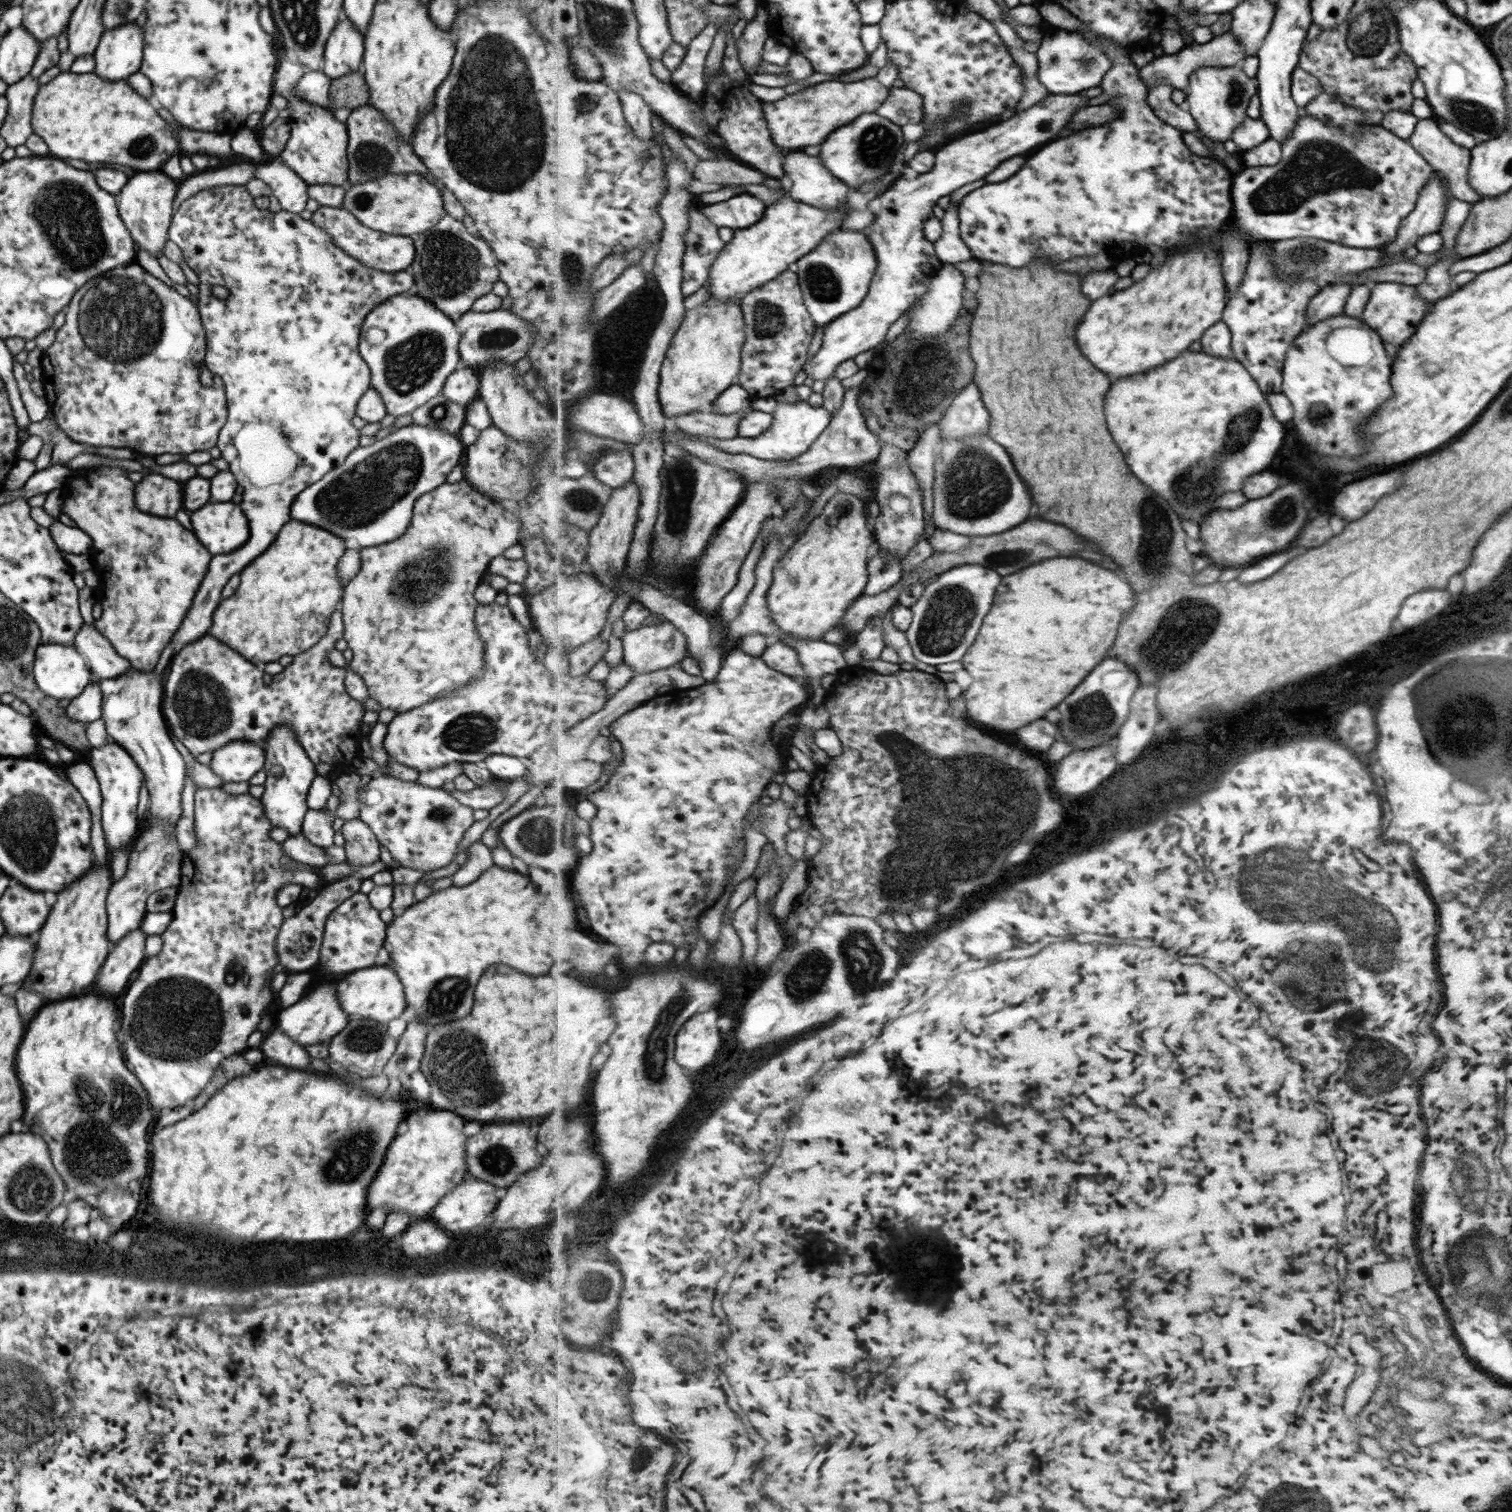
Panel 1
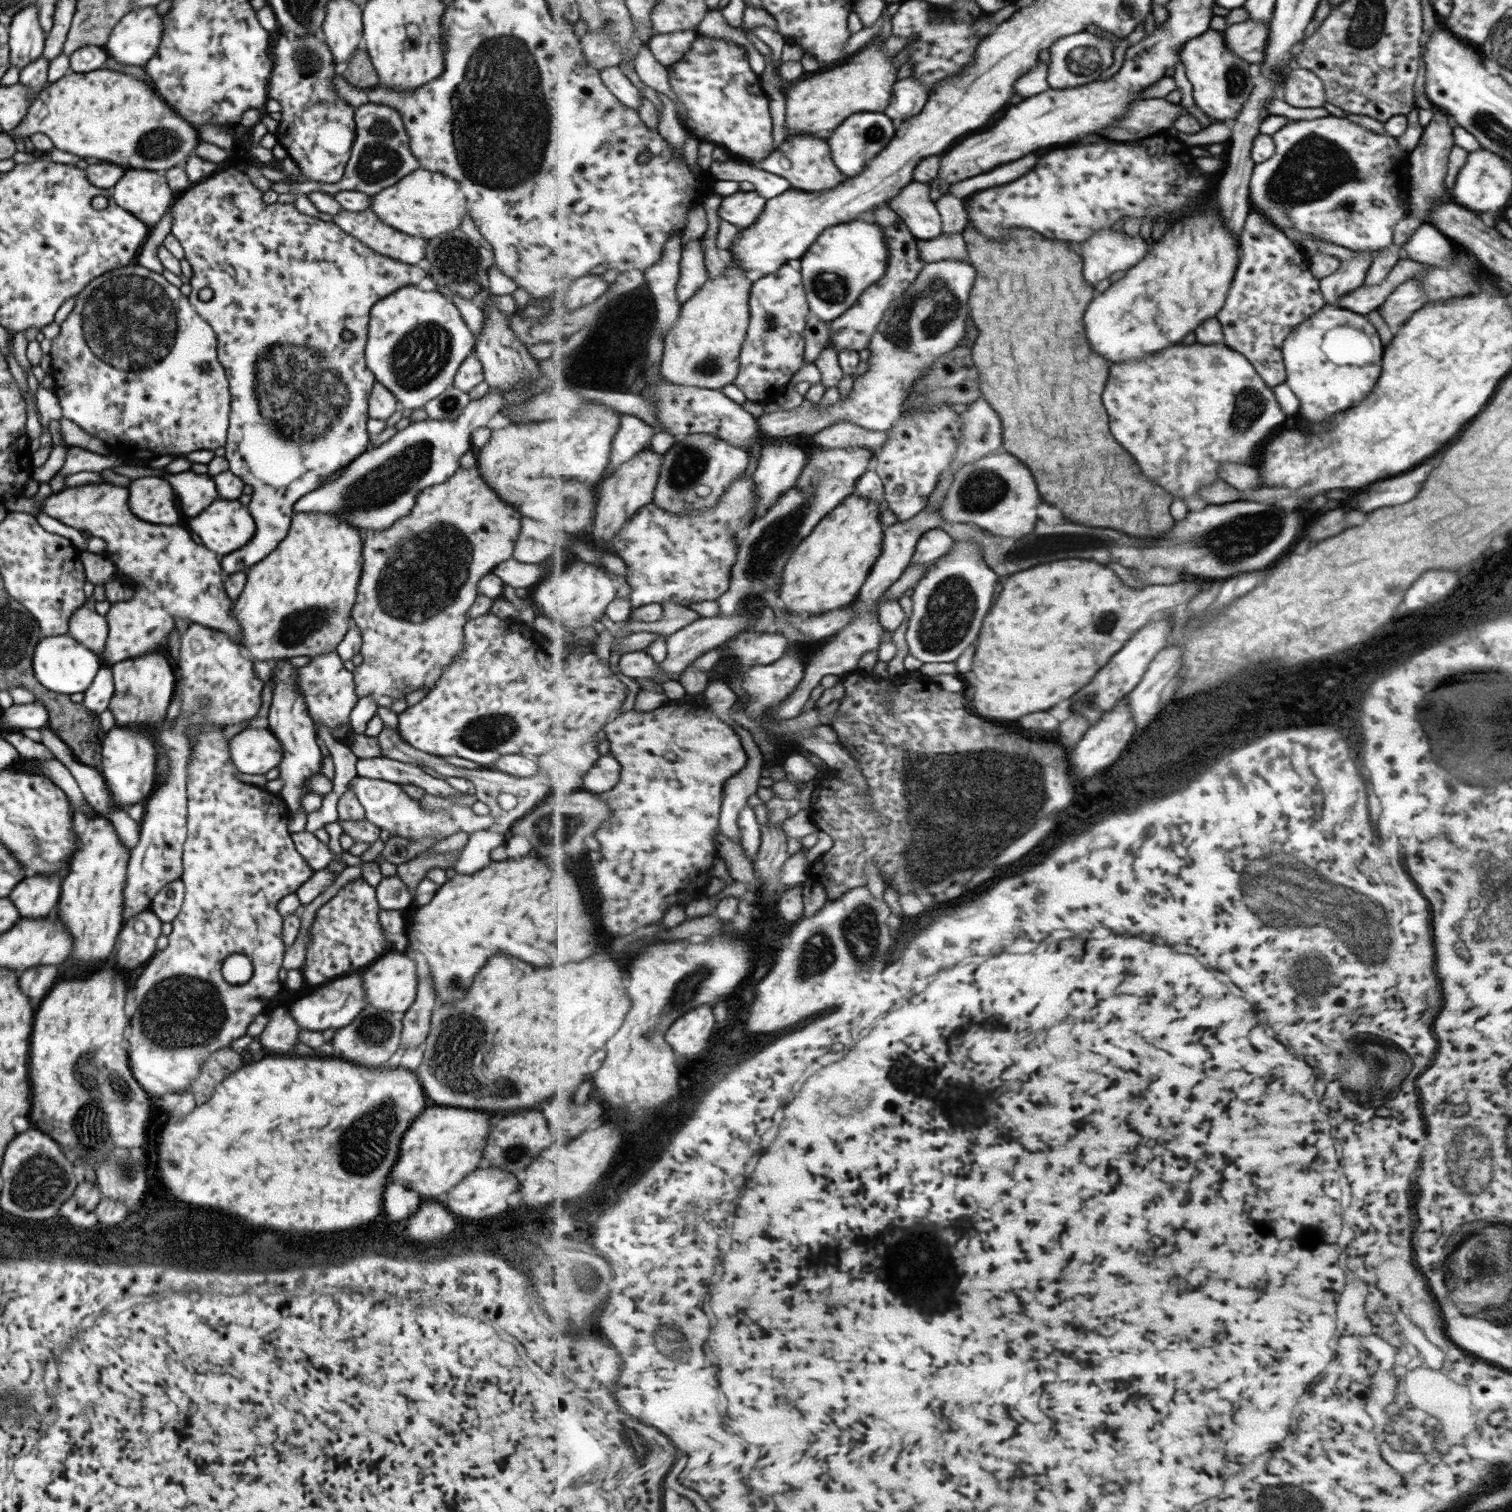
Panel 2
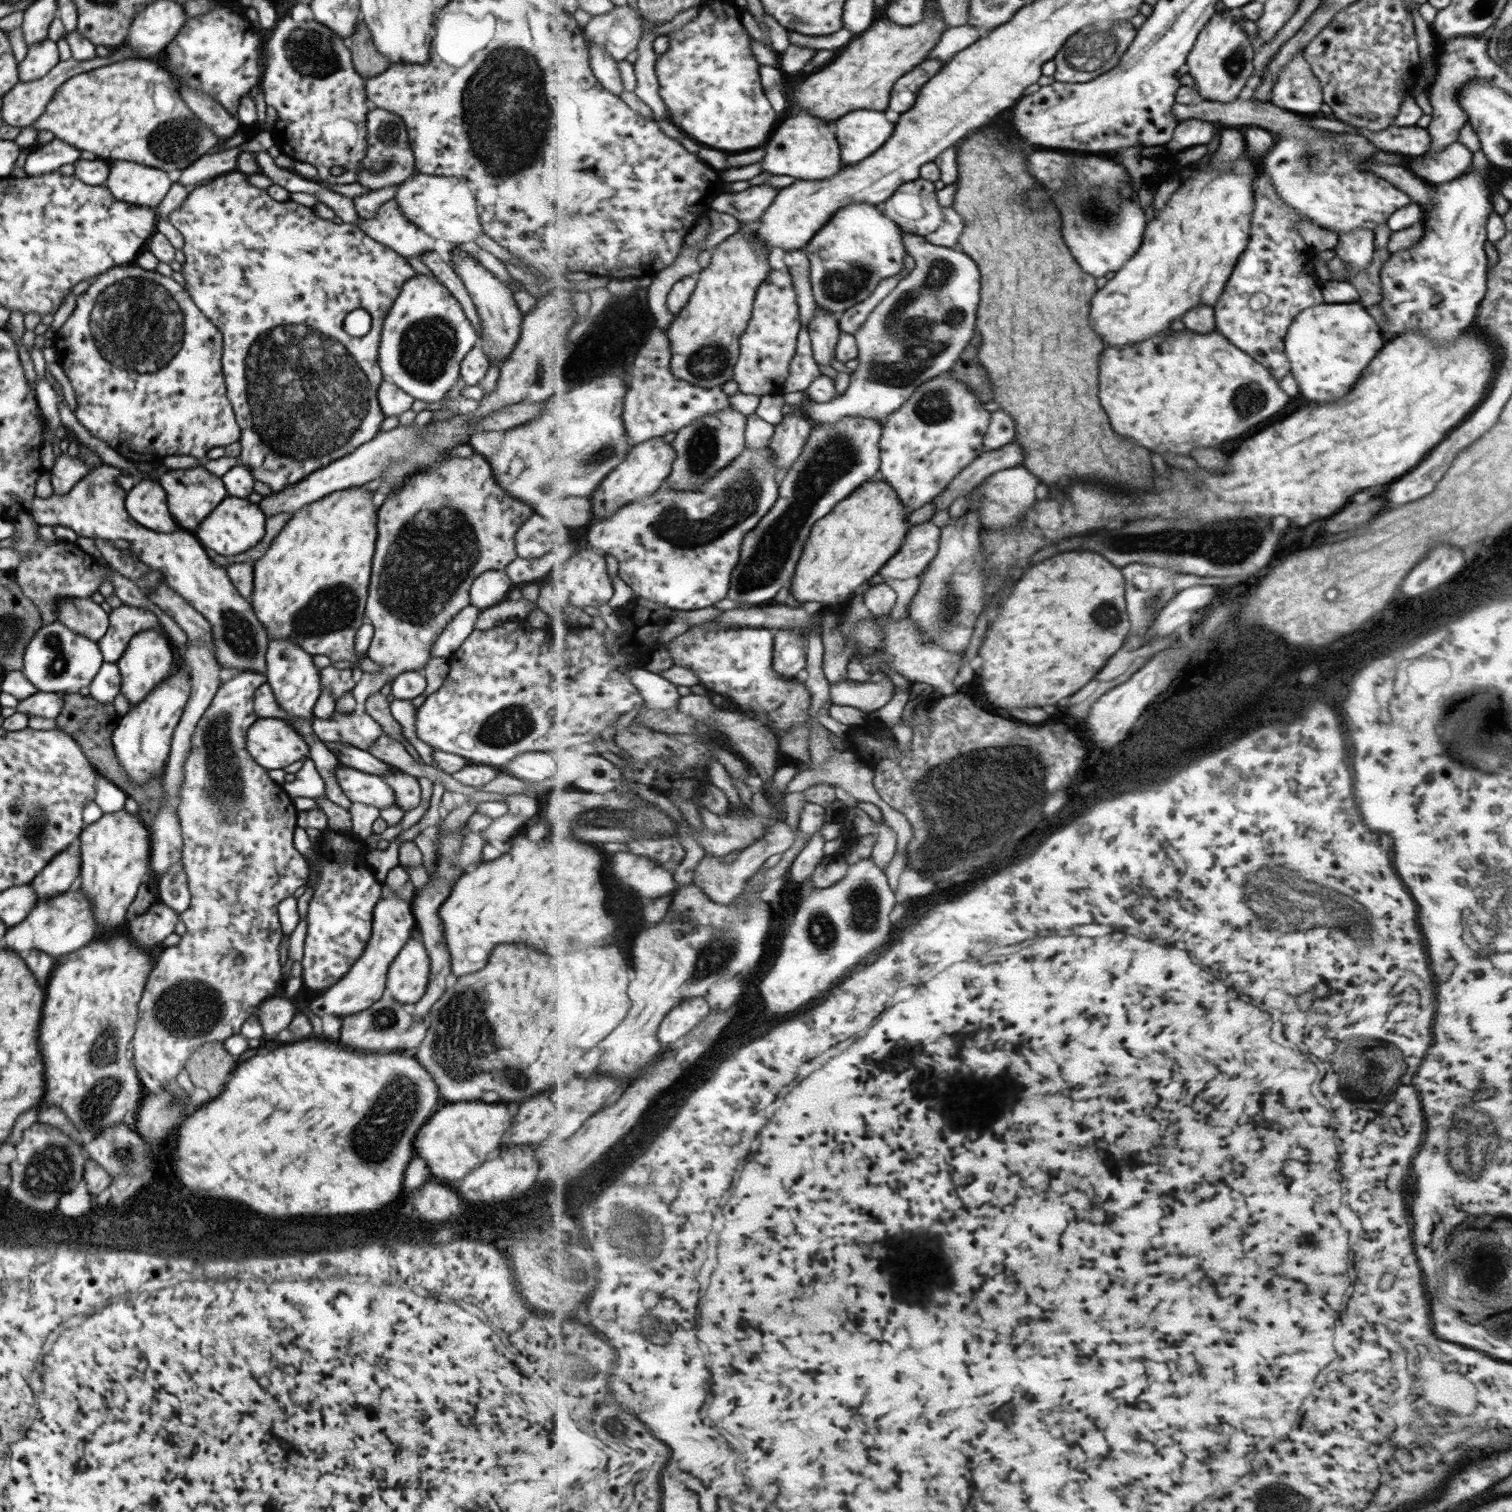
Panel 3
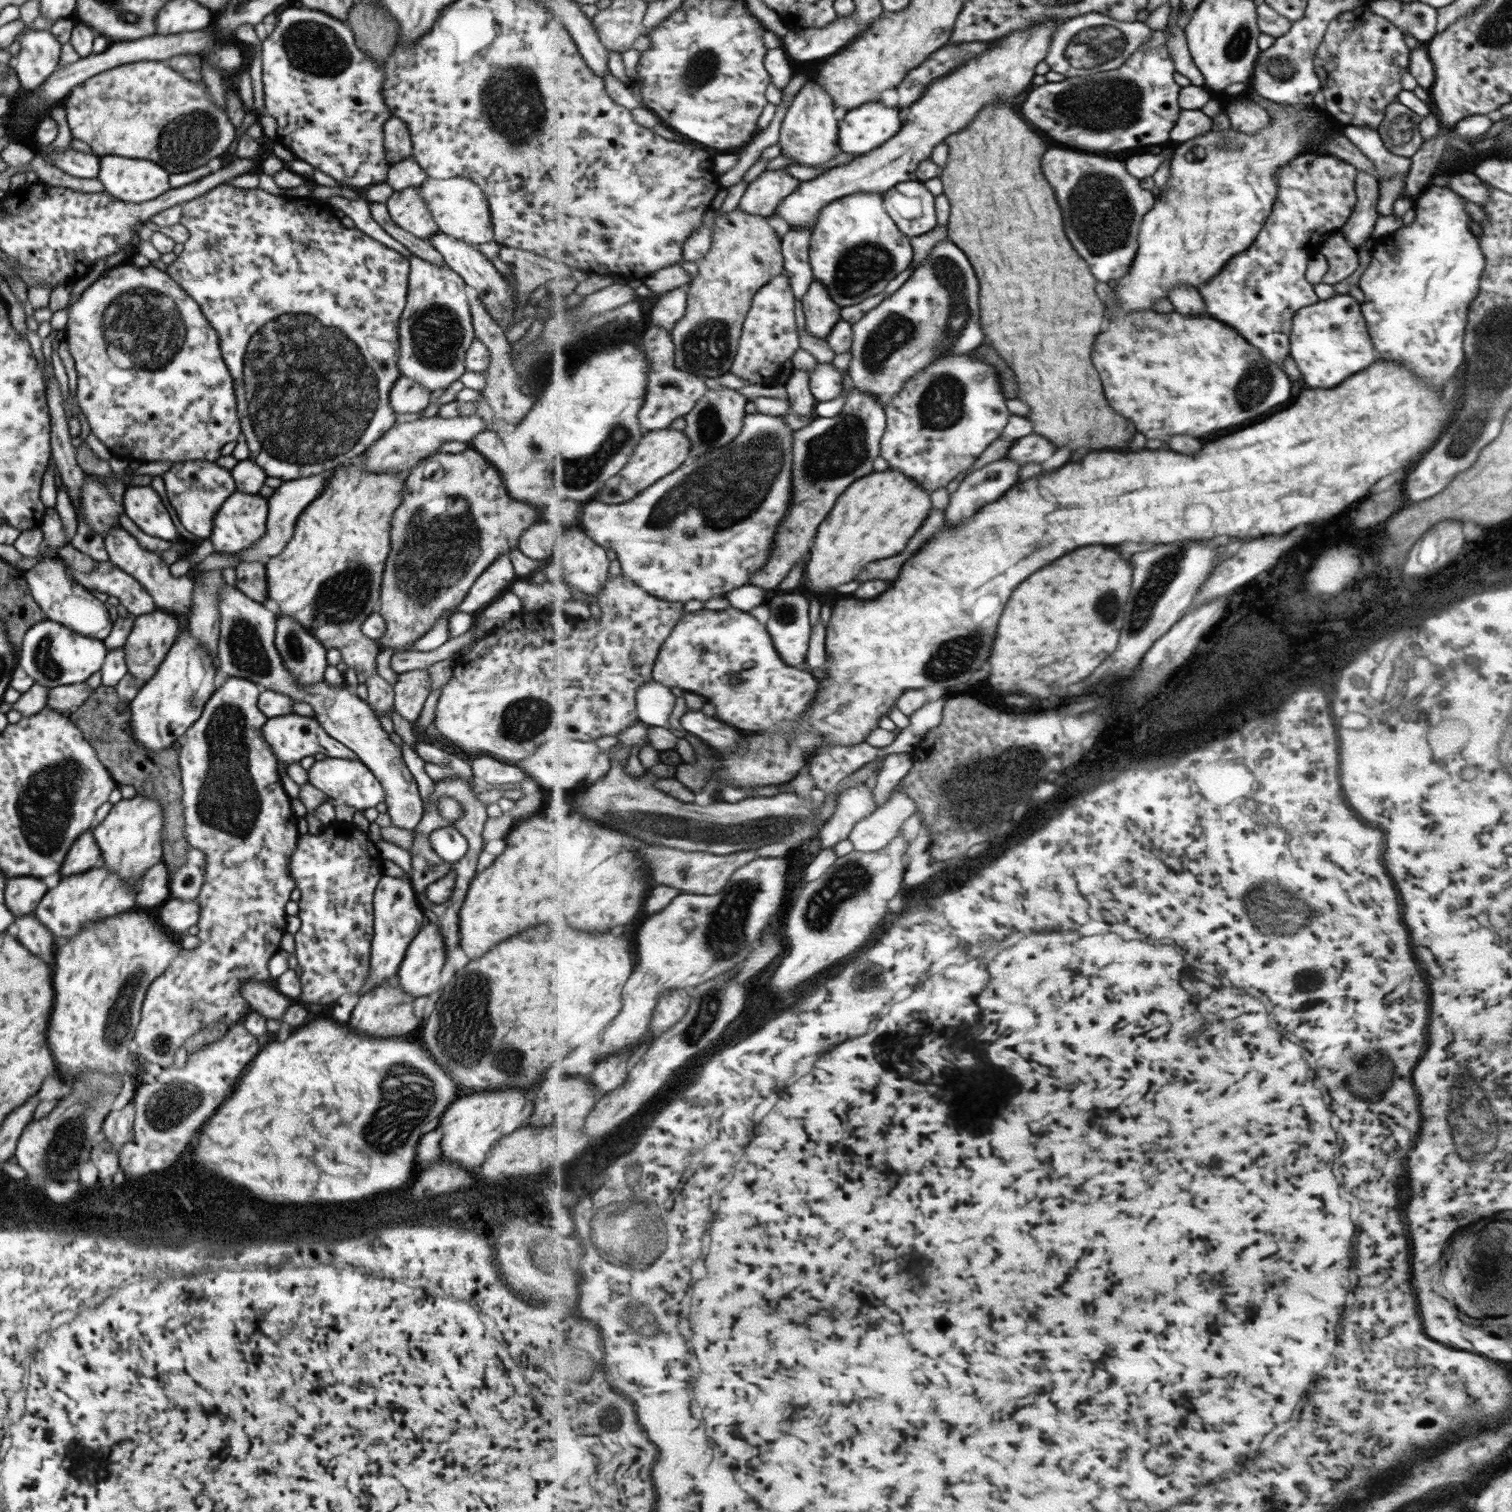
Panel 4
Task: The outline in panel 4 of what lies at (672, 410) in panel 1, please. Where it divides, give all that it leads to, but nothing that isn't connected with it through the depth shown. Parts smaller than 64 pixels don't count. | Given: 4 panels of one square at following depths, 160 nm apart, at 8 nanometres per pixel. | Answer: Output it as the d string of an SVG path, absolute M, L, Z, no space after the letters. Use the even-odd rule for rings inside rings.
M739 208L726 213L719 210L713 225L713 244L707 256L700 258L699 274L690 283L688 290L688 309L684 318L670 332L675 342L677 366L685 372L698 377L719 380L732 369L732 364L740 349L740 339L744 334L744 323L752 308L752 298L760 288L764 288L773 278L785 273L782 238L769 224L767 217L752 215Z

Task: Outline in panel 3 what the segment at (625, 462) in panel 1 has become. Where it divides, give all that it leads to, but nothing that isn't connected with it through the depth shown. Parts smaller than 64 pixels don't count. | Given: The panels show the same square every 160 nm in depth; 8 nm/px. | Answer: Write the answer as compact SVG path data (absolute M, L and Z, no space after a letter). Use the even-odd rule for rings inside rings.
M656 327L631 368L624 410L631 448L652 438L665 436L667 432L677 433L704 416L731 407L729 396L721 387L701 388L673 374L670 345L667 330Z

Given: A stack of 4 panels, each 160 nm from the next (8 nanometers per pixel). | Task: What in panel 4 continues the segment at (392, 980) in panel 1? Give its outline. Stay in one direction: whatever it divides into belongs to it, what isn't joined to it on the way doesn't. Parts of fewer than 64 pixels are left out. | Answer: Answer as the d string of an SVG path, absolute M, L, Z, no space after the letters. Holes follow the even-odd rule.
M425 922L406 948L396 975L400 987L413 998L427 996L427 994L431 994L433 990L437 990L438 987L442 986L440 970L444 965L445 951L444 943L441 942L441 939L442 936L437 926L433 923Z

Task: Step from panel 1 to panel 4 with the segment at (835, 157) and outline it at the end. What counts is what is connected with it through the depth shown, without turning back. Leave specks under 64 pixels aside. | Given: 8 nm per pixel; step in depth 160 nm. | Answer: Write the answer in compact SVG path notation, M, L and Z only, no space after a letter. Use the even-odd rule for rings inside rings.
M881 102L849 110L840 121L841 150L860 157L879 149L904 127L899 106L887 108Z

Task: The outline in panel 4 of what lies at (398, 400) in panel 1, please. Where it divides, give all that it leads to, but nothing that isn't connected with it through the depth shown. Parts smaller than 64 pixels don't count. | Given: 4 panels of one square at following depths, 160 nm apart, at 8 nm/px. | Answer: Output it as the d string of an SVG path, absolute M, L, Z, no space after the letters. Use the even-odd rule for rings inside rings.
M409 255L408 263L406 301L397 321L397 367L400 376L409 378L411 382L433 394L436 391L444 391L463 374L464 355L474 340L466 295L467 285L445 264L437 266L415 255Z

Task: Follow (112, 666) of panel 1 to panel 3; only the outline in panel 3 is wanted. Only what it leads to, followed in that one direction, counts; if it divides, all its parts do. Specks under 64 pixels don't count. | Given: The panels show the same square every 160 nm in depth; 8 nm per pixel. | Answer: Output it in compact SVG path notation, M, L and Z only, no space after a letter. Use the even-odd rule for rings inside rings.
M63 598L54 606L56 622L97 642L107 630L108 614L90 598Z

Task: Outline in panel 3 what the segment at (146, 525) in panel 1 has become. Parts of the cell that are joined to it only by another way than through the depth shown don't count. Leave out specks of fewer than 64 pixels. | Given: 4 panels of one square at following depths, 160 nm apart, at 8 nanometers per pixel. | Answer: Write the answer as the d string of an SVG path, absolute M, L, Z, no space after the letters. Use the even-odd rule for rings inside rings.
M102 465L80 478L67 494L52 494L45 499L34 495L30 515L38 525L63 525L73 529L77 537L108 541L123 539L130 542L126 550L144 562L149 570L161 572L161 581L165 581L185 604L193 607L210 624L215 640L213 655L218 664L236 668L239 672L265 674L265 653L269 641L266 630L254 615L249 601L237 594L227 576L226 567L215 566L199 542L191 534L185 534L185 530L165 534L137 524L125 510L126 490L121 489L115 481L119 474L120 470L113 466ZM121 604L108 613L108 627L96 642L103 662L114 663L125 650L129 639L138 632L159 628L158 618L148 609Z

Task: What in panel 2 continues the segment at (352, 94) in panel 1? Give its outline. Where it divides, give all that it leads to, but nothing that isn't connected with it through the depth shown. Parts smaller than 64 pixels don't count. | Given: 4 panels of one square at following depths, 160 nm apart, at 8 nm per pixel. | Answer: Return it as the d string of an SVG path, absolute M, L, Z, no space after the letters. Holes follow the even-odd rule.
M362 45L354 50L345 66L340 67L338 72L345 82L358 89L371 89L378 85L378 76Z

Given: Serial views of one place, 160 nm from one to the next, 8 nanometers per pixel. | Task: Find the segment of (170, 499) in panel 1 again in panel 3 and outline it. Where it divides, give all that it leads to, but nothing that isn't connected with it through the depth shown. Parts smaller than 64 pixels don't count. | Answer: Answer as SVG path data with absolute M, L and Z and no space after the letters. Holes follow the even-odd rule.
M137 479L125 493L125 510L137 524L153 532L175 531L174 518L167 512L165 492L155 480Z

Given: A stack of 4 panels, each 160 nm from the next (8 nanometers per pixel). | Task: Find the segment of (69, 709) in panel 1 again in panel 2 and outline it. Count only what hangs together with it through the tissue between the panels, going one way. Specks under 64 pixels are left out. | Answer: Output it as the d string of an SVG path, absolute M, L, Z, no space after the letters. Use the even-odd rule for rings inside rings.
M100 666L91 684L82 693L84 695L80 703L87 710L99 714L107 709L113 694L112 670Z

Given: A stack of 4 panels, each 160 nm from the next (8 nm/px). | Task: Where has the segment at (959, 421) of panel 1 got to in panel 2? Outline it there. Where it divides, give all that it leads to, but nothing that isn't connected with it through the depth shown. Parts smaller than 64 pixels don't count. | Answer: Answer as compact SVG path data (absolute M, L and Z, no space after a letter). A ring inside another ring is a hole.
M976 400L963 411L962 438L957 449L953 470L961 468L967 462L977 462L999 448L1003 448L1003 424L997 410L989 402Z

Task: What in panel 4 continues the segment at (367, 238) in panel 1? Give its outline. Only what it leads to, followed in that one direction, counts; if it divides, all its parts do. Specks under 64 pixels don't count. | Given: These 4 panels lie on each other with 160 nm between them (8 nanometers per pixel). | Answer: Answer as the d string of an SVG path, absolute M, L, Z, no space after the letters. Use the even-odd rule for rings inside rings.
M408 186L403 190L393 191L384 202L390 219L399 228L410 232L417 238L427 239L438 232L426 202L420 195L418 186Z

